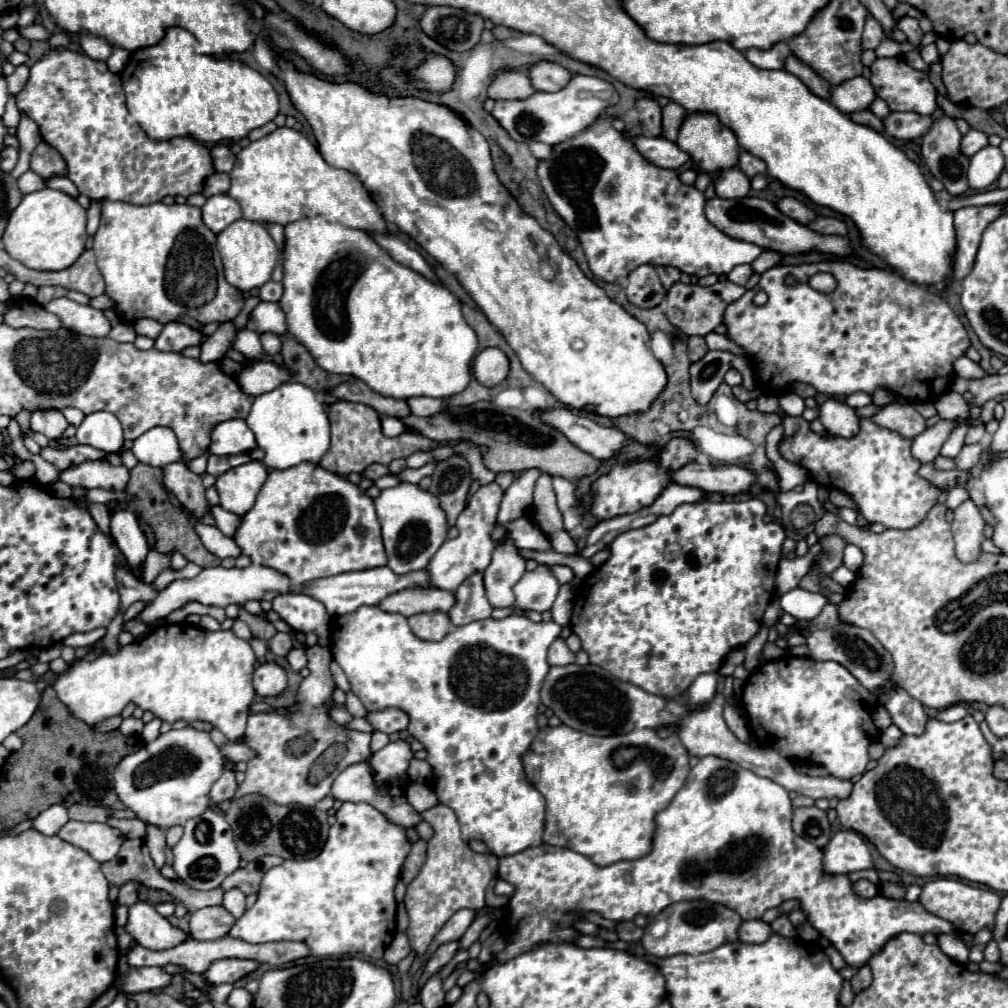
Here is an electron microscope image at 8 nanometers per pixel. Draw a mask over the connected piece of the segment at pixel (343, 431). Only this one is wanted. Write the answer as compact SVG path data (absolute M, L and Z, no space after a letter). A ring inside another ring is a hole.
M336 401L334 405L330 405L328 415L334 417L332 445L330 445L328 453L322 457L320 465L324 469L328 469L330 473L336 473L342 477L348 473L362 473L372 463L388 465L392 459L400 459L400 457L406 459L414 451L426 451L426 449L440 445L440 443L432 443L432 439L424 439L424 435L420 435L420 433L410 433L410 431L406 431L398 437L386 437L380 429L380 415L376 411L372 411L372 407L368 407L368 405Z

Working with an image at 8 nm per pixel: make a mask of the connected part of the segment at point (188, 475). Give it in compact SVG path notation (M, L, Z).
M170 463L164 467L164 485L178 497L182 507L194 515L196 519L202 519L210 505L206 501L206 489L202 485L202 477L192 473L186 463Z

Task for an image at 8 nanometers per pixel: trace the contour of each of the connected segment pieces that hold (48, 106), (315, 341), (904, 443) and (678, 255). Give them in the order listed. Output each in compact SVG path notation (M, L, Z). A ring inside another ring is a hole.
M70 49L48 51L30 67L30 77L24 89L16 95L16 105L22 113L38 123L42 139L64 157L68 165L66 177L72 179L78 191L90 199L148 205L166 195L190 197L200 193L204 179L214 173L210 151L202 143L190 137L172 137L168 141L150 139L126 109L126 95L122 91L120 75L112 73L106 61L94 61L84 53Z
M320 215L288 223L284 227L284 237L286 237L284 247L282 247L282 267L284 267L282 287L284 287L284 295L280 299L280 307L286 313L288 333L312 353L312 357L316 359L316 363L324 371L358 377L364 383L368 383L368 387L372 387L376 393L386 395L386 397L394 397L394 399L410 399L410 397L416 397L416 395L442 397L444 399L444 397L456 395L456 393L460 393L468 387L468 383L470 383L470 363L476 355L478 339L476 339L474 329L464 321L462 311L460 311L460 301L444 285L434 283L434 281L426 279L424 275L412 271L410 267L396 263L368 233L358 231L358 229L346 229L340 223L330 223Z
M870 417L860 419L860 431L854 437L818 435L814 431L784 435L780 455L808 471L812 481L824 489L848 493L868 523L882 523L886 529L912 529L920 525L936 505L940 489L918 475L922 463L910 453L912 439L876 425Z
M608 127L602 133L586 129L580 135L554 145L552 155L538 163L536 173L556 213L576 231L578 239L582 239L580 243L586 253L590 271L602 281L612 283L616 277L626 277L642 263L654 267L672 265L682 273L694 273L698 277L706 277L710 273L722 275L730 273L736 265L752 263L764 251L754 243L732 239L716 229L704 217L704 193L696 187L684 185L678 179L678 171L648 163L636 151L636 147L614 127Z

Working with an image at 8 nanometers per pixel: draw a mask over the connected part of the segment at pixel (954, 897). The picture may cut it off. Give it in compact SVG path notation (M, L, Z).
M934 879L934 881L928 881L922 887L918 903L928 913L932 913L936 917L942 917L946 921L956 923L956 927L960 927L960 931L976 933L982 927L990 927L992 929L996 907L1000 907L1000 897L994 891L978 889L978 887L966 885L966 883L956 881L956 879Z

